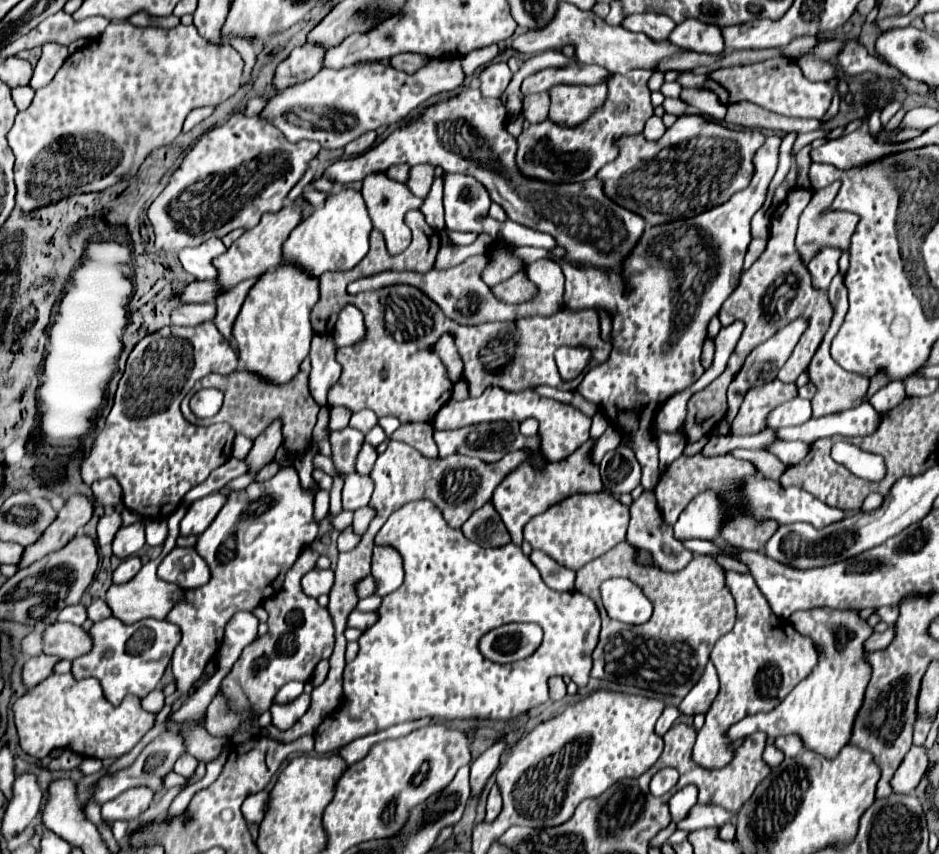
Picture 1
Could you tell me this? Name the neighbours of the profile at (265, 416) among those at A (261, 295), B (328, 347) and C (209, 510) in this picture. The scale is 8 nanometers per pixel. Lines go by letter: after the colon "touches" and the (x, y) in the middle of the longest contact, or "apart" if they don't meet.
A: touches (272, 383)
B: touches (308, 384)
C: apart

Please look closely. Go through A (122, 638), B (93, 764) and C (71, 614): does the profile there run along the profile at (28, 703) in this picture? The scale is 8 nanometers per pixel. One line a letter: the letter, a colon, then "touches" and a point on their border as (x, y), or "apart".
A: touches (102, 689)
B: touches (93, 757)
C: apart

